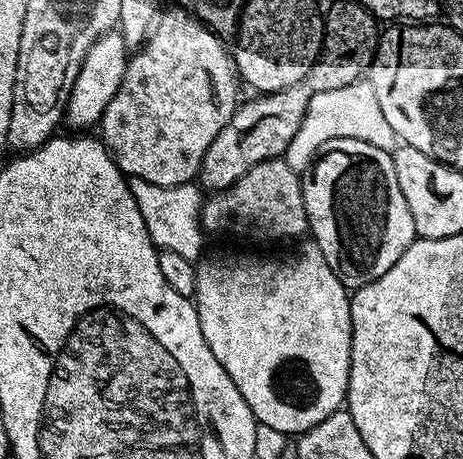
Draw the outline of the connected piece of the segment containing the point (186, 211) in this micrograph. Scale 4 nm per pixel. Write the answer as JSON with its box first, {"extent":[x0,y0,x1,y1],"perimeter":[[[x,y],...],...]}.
{"extent":[128,177,206,261],"perimeter":[[[131,177],[128,179],[128,190],[134,193],[134,201],[138,201],[142,221],[146,221],[146,229],[152,242],[160,251],[173,251],[193,261],[201,258],[199,255],[204,251],[206,232],[200,226],[202,191],[195,182],[167,187],[142,181],[142,177]]]}

